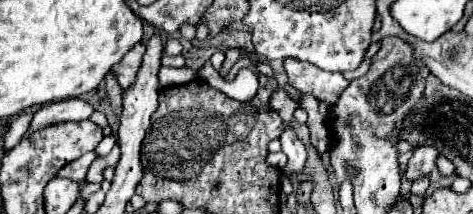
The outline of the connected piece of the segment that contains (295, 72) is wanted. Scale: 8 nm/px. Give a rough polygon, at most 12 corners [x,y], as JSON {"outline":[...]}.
{"outline":[[285,58],[289,84],[321,102],[337,102],[349,84],[339,72]]}

